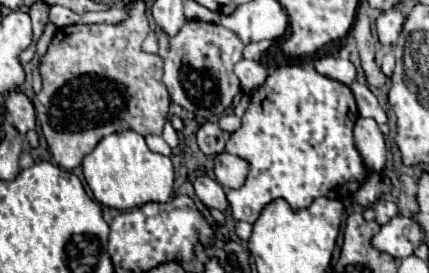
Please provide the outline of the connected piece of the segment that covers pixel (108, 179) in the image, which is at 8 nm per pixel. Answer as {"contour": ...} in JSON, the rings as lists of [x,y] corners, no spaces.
{"contour":[[[127,129],[103,137],[83,159],[83,175],[93,197],[121,211],[135,209],[149,201],[169,201],[173,197],[173,163],[169,157],[153,153],[143,135]]]}

